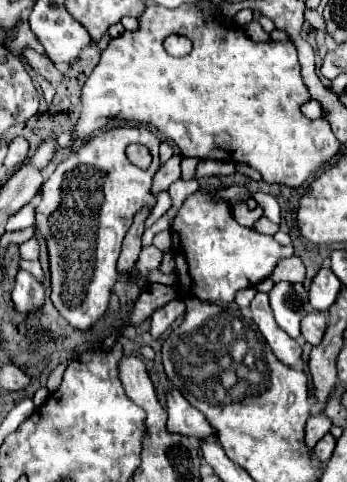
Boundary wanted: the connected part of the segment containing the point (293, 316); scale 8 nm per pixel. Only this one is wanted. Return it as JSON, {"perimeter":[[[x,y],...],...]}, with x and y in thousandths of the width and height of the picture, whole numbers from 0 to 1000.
{"perimeter":[[[807,585],[772,606],[801,676],[841,701],[865,697],[865,664],[888,651],[888,610],[870,589]]]}

